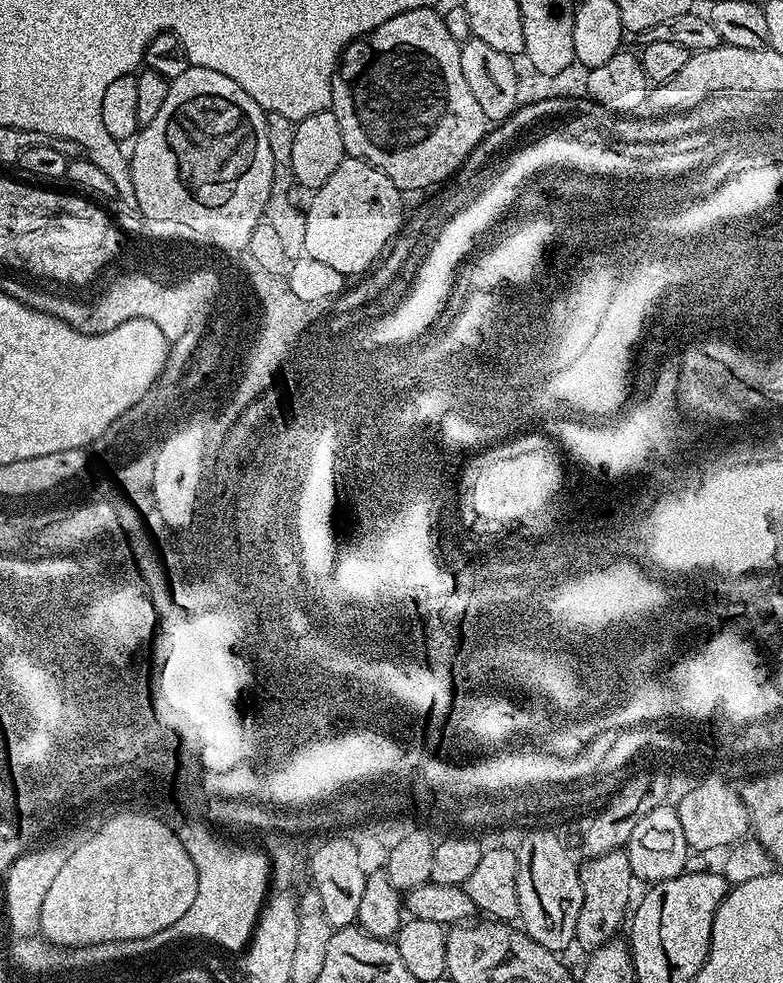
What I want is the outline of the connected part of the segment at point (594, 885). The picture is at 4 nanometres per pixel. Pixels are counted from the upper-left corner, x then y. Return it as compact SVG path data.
M617 850L601 856L593 856L588 865L580 868L582 882L582 910L578 910L578 926L576 927L577 945L585 948L585 953L591 954L603 944L617 939L620 927L625 927L626 917L630 912L632 900L632 884L634 877L630 870L630 858L627 851Z

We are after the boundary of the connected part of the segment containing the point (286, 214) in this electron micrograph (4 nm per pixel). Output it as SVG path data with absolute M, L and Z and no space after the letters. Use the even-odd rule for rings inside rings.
M267 113L266 139L270 142L270 158L274 162L274 174L270 186L270 198L266 202L263 223L276 231L285 254L291 261L300 259L306 254L306 211L305 201L300 201L302 189L300 183L294 178L290 150L294 150L294 130L296 124L282 114Z

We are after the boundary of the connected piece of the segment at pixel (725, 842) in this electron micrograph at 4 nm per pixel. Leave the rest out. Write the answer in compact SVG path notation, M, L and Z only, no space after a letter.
M701 779L681 799L675 807L682 822L682 834L686 834L689 849L700 852L712 852L715 848L727 849L738 840L745 839L750 832L748 807L739 791L732 789L731 783Z

